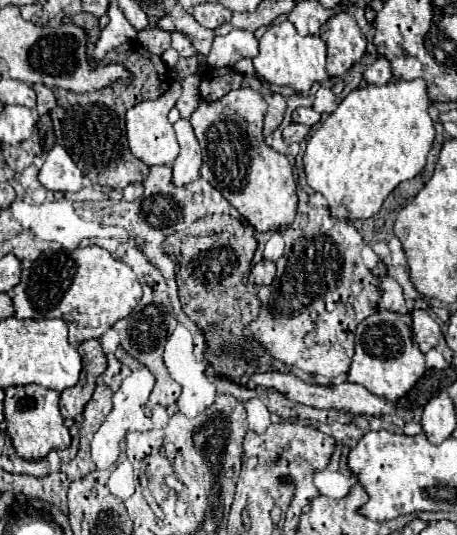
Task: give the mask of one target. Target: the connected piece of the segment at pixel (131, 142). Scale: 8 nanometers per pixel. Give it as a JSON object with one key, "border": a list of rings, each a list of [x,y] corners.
{"border":[[[174,81],[162,97],[158,97],[154,101],[140,101],[126,111],[128,147],[134,153],[134,157],[144,161],[148,167],[154,167],[154,165],[168,165],[170,167],[178,157],[178,141],[176,141],[172,123],[168,123],[168,111],[176,105],[180,93],[182,93],[180,81]]]}

